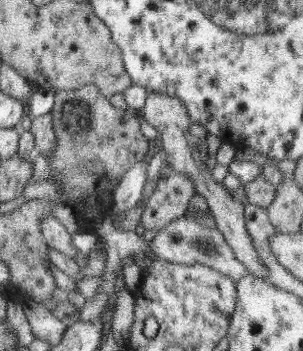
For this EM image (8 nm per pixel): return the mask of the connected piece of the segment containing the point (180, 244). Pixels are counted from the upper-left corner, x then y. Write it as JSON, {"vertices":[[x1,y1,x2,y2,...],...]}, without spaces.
{"vertices":[[187,216,175,218,156,232,155,237,148,244,148,249,154,259,160,258,181,265,203,264,228,275,235,281,249,275,247,268,235,257,234,251,229,247,224,235,216,226,201,224,195,218,188,218]]}

